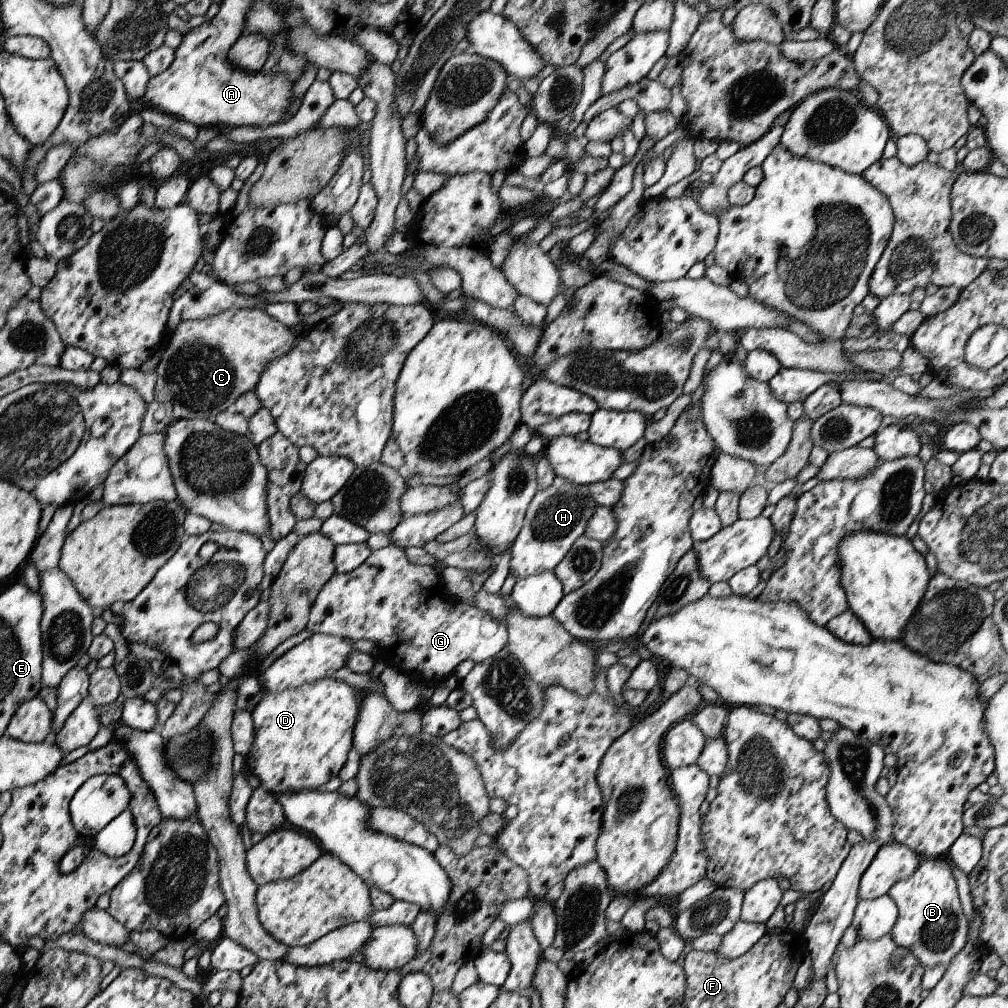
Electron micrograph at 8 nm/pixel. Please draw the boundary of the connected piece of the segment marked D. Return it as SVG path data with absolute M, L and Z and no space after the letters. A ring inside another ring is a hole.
M329 677L283 693L267 693L251 709L254 744L246 768L272 795L317 790L339 776L354 748L355 726L363 710L364 690Z

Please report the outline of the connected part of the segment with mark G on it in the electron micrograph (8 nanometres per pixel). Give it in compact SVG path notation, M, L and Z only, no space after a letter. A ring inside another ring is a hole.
M388 546L368 556L366 562L348 573L336 573L327 582L311 607L307 630L314 633L342 636L355 642L370 640L380 644L380 655L387 665L400 668L405 673L440 683L453 675L458 664L472 660L475 664L496 656L507 646L507 628L484 612L460 599L448 597L445 582L439 570L432 566L412 564L406 559L405 550Z

